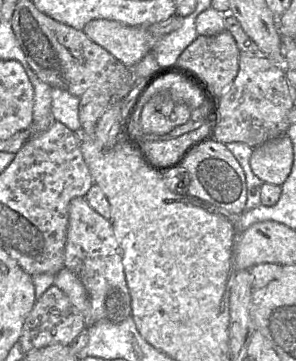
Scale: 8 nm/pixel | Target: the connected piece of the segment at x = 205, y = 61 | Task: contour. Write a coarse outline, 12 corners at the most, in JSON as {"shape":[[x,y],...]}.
{"shape":[[228,31],[198,35],[177,63],[220,97],[239,70]]}

